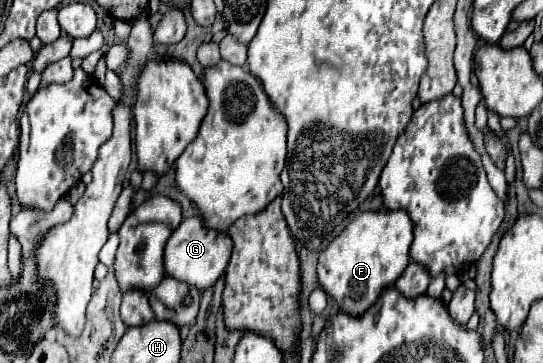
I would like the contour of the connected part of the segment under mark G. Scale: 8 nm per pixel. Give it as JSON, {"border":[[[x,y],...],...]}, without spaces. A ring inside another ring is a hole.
{"border":[[[187,217],[165,245],[165,273],[197,289],[209,289],[223,275],[233,251],[233,241],[225,231],[205,227],[201,217]]]}

